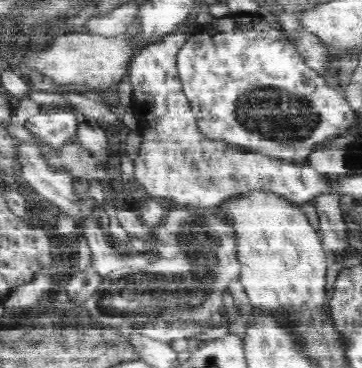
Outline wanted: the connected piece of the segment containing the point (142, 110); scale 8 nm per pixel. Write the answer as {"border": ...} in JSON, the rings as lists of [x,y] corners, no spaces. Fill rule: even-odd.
{"border":[[[187,34],[167,35],[161,40],[141,46],[132,57],[128,70],[130,84],[134,89],[132,108],[139,118],[139,130],[143,135],[139,158],[134,162],[134,178],[136,186],[142,189],[145,197],[162,197],[191,208],[193,206],[211,208],[236,199],[238,196],[251,194],[277,195],[290,203],[301,204],[327,190],[327,183],[323,183],[323,179],[306,161],[295,162],[269,156],[268,153],[240,149],[201,136],[197,131],[196,116],[184,93],[184,82],[181,81],[178,72],[178,52],[183,48],[188,37]]]}

